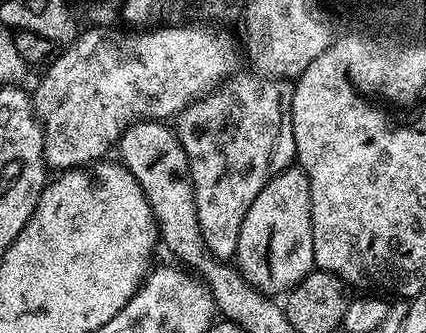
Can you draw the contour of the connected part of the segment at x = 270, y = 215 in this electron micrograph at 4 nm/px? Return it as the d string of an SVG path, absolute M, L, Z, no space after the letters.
M289 167L272 175L258 191L258 199L250 203L250 211L242 219L234 264L261 293L284 295L312 272L315 263L310 183L303 169Z

